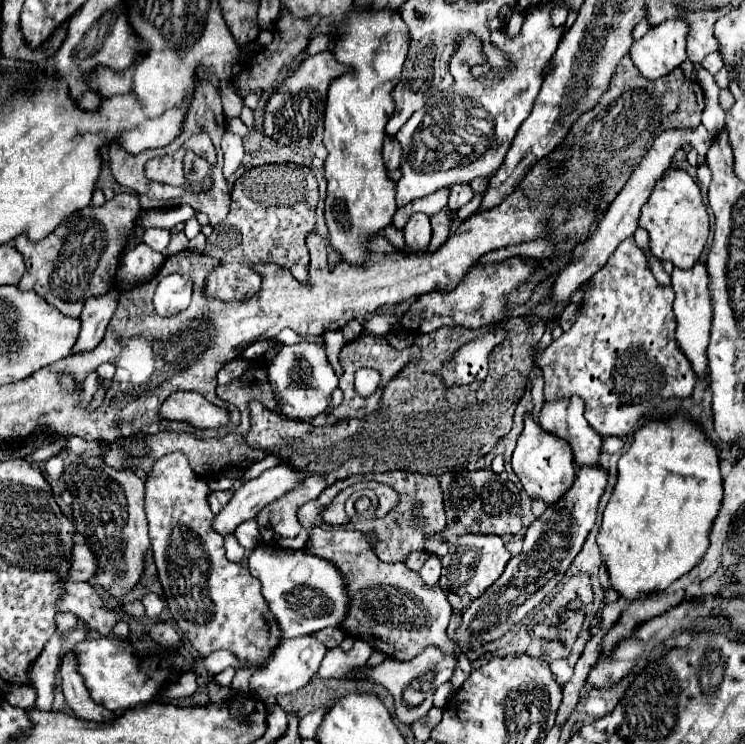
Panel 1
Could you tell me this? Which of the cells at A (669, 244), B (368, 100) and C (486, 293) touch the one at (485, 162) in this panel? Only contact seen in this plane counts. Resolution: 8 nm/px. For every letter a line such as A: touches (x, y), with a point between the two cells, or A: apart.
A: apart
B: touches (395, 195)
C: apart

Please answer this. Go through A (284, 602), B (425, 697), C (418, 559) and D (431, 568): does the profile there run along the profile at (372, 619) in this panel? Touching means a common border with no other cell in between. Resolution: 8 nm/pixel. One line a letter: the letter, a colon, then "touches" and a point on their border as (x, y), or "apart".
A: touches (342, 577)
B: touches (421, 652)
C: touches (409, 568)
D: touches (425, 583)

